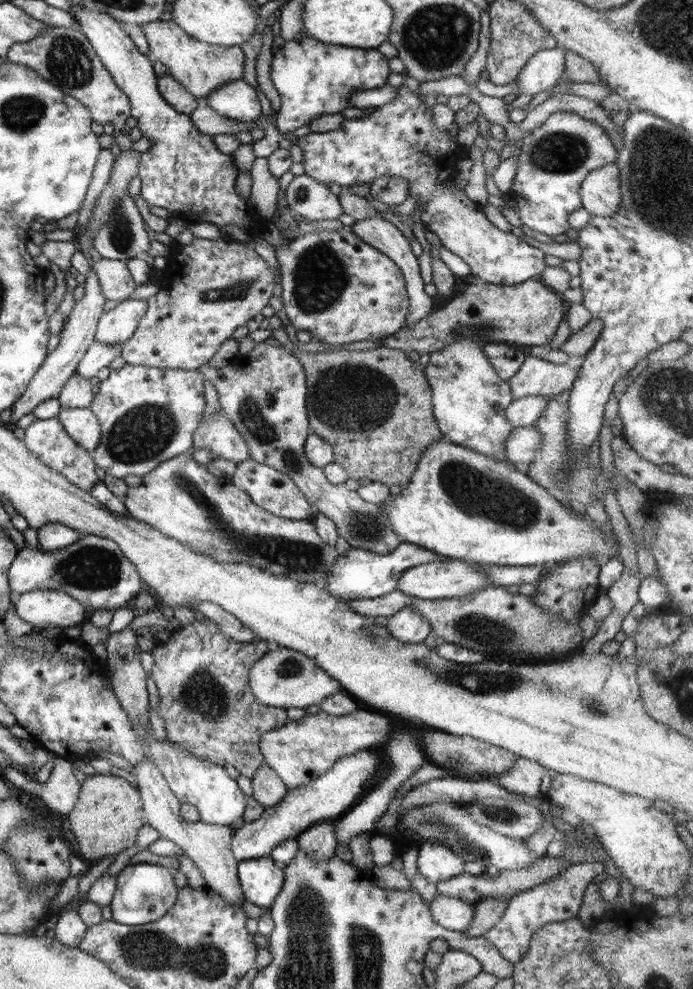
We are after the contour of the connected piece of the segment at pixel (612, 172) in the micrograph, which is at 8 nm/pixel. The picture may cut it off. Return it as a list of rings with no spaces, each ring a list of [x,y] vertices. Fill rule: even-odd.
[[[616,163],[590,171],[581,182],[582,207],[591,216],[610,217],[620,208],[620,169]]]

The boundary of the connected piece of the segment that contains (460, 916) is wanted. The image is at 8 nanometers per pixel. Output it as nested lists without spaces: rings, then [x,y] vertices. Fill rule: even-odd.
[[[440,894],[428,904],[428,910],[439,926],[450,931],[464,931],[466,927],[470,927],[474,915],[474,905]]]

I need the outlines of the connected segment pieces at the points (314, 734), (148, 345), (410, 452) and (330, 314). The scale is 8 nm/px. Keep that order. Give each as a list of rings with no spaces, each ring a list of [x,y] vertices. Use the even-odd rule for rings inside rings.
[[[358,709],[352,714],[332,716],[327,712],[306,714],[301,719],[291,720],[284,725],[262,733],[259,747],[265,764],[268,765],[290,788],[300,788],[328,772],[339,758],[350,756],[358,750],[384,745],[391,734],[400,727],[399,720],[388,720],[386,716]]]
[[[229,237],[219,238],[218,240],[208,240],[205,238],[194,238],[189,245],[181,245],[177,251],[170,252],[166,256],[168,264],[163,269],[163,277],[160,282],[160,288],[156,295],[147,300],[147,311],[140,319],[134,334],[121,347],[121,356],[128,364],[134,366],[147,366],[154,368],[172,368],[176,370],[198,370],[206,366],[209,360],[218,352],[220,345],[232,336],[236,328],[246,325],[248,320],[261,314],[262,309],[268,306],[268,300],[274,294],[274,269],[270,264],[254,251],[253,245],[242,244],[239,241]]]
[[[301,346],[297,350],[291,350],[291,353],[295,355],[305,370],[308,387],[307,410],[311,432],[320,436],[322,440],[326,440],[332,446],[333,462],[344,468],[349,479],[358,481],[362,478],[367,478],[372,483],[379,482],[389,487],[400,486],[402,489],[406,488],[410,484],[410,479],[412,479],[416,467],[418,467],[418,461],[420,461],[422,453],[434,443],[444,440],[433,416],[432,389],[426,378],[424,366],[420,365],[419,362],[413,362],[405,351],[386,347],[377,347],[368,351],[352,351],[348,349],[327,351],[313,346]]]
[[[270,220],[267,229],[256,237],[271,244],[276,251],[280,271],[281,298],[284,314],[297,330],[306,330],[313,336],[315,344],[348,344],[361,340],[376,341],[393,335],[405,326],[409,312],[406,281],[395,262],[373,246],[359,240],[350,227],[342,230],[323,230],[297,236],[288,244],[282,244],[283,235]]]

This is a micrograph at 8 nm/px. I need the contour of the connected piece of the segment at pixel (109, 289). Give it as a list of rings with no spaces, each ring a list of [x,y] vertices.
[[[102,257],[92,264],[96,271],[103,295],[106,300],[126,301],[128,296],[138,288],[138,283],[132,278],[125,262]]]

